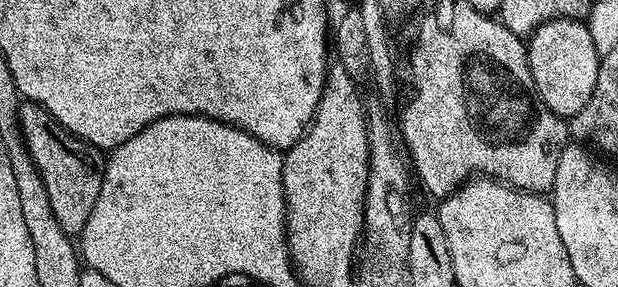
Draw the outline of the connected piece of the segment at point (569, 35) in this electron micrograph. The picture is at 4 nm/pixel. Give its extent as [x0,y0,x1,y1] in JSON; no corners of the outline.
[526,18,601,118]

